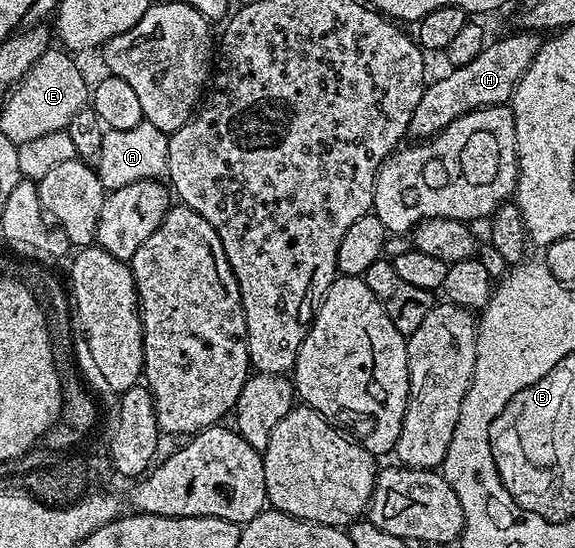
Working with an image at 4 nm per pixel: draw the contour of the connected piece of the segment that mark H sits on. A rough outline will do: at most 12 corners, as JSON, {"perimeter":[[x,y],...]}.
{"perimeter":[[537,33],[487,41],[423,89],[409,137],[429,140],[462,114],[507,105]]}

